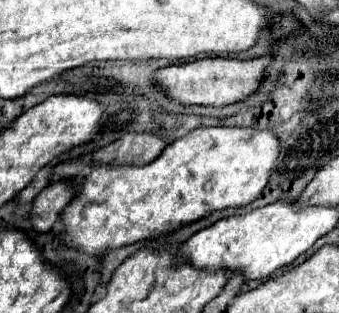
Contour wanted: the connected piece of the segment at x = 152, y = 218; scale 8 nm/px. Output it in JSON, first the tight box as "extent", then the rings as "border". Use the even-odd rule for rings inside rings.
{"extent":[62,126,280,256],"border":[[[202,126],[202,128],[196,128],[196,130],[188,132],[186,136],[174,140],[172,144],[168,144],[164,148],[164,152],[156,160],[152,160],[150,164],[144,164],[144,166],[136,166],[136,164],[116,164],[116,166],[104,164],[104,166],[96,166],[90,172],[90,176],[84,180],[84,186],[78,192],[78,196],[74,198],[74,202],[62,214],[62,220],[64,220],[64,226],[66,226],[62,238],[64,238],[66,244],[70,244],[74,248],[80,248],[86,254],[100,256],[100,254],[104,254],[110,248],[122,248],[122,246],[128,246],[128,244],[138,242],[142,238],[152,238],[152,236],[158,236],[158,234],[172,232],[180,224],[188,224],[188,222],[200,220],[206,214],[210,214],[212,210],[220,210],[220,208],[228,208],[228,206],[246,206],[252,200],[256,200],[262,194],[262,190],[266,188],[266,184],[270,180],[270,174],[274,172],[274,166],[276,166],[278,156],[280,156],[280,140],[278,140],[278,136],[270,128],[262,128],[262,130],[258,126],[248,126],[248,128],[244,128],[244,126]]]}

